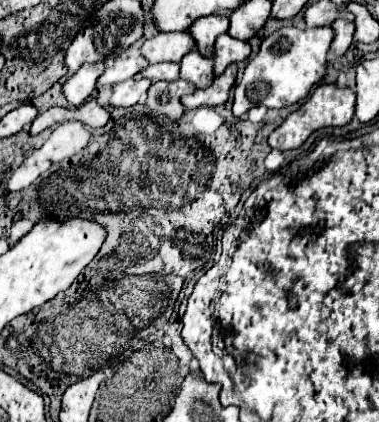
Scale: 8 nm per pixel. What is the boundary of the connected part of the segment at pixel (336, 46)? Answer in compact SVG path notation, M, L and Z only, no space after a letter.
M338 18L336 22L330 24L334 30L334 40L330 44L330 54L332 56L344 56L348 46L352 44L352 34L354 34L354 22Z

